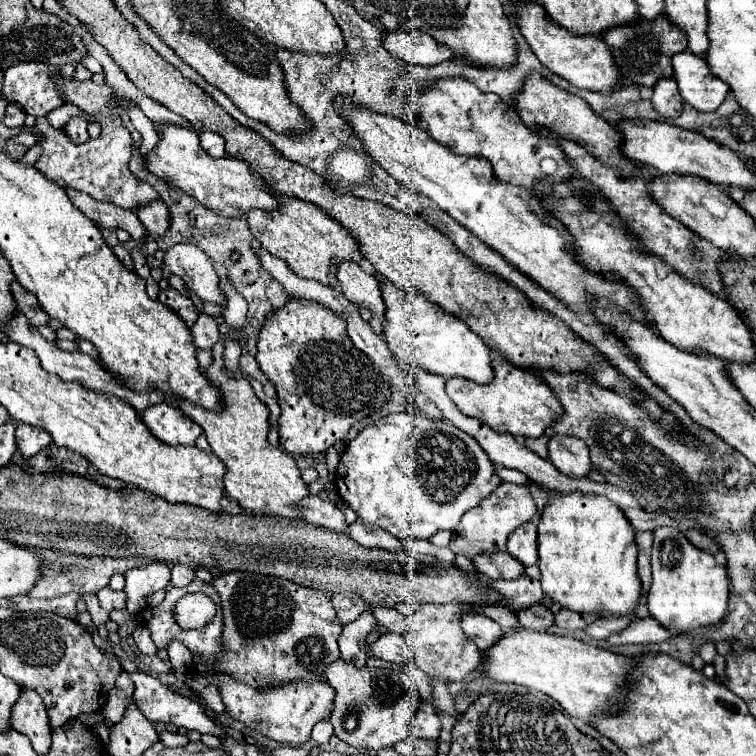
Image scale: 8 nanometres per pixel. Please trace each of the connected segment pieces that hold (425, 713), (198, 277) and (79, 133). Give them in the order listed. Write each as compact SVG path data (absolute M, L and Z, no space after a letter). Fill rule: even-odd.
M423 700L421 706L419 706L419 710L413 716L413 722L411 722L411 736L413 738L437 740L439 732L441 732L439 716L437 716L433 704L427 702L427 700Z
M173 244L163 256L163 274L177 274L185 286L207 302L225 302L225 294L219 292L219 278L213 270L213 262L201 248L193 244Z
M73 118L67 126L65 126L65 132L69 136L69 140L73 144L83 144L89 140L89 132L87 132L87 122L83 118Z

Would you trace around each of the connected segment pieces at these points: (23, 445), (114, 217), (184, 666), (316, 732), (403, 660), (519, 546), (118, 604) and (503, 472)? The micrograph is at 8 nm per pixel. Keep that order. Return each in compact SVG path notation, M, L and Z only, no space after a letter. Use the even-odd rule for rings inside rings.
M17 424L15 438L17 438L17 448L23 458L31 458L51 444L51 436L47 436L47 432L29 428L27 424Z
M65 188L69 200L81 210L85 212L87 218L95 220L95 224L99 228L109 228L109 230L127 230L131 234L133 240L143 240L145 236L145 228L143 224L139 222L137 214L133 210L125 210L125 208L117 208L115 204L111 202L99 202L79 190L71 190L71 188Z
M173 642L167 652L169 652L169 662L171 662L171 666L173 666L175 672L179 672L179 674L181 672L183 674L193 672L193 656L191 656L191 652L183 644Z
M319 720L317 724L315 724L315 728L313 728L313 740L317 742L317 744L323 744L323 742L327 742L329 738L333 736L333 726L331 726L331 722L329 720Z
M387 632L387 634L379 636L379 640L371 648L373 648L373 654L381 660L387 660L393 664L411 664L413 662L413 652L401 634Z
M533 522L521 524L507 538L507 552L523 566L537 564L537 526Z
M105 586L105 588L97 594L97 598L99 598L99 604L101 604L101 608L103 608L105 612L123 610L123 608L125 608L125 600L127 600L127 596L125 596L123 590L121 590L121 592L115 592L115 590L111 590L109 586Z
M495 466L495 472L505 480L505 482L513 482L513 484L519 484L519 486L531 486L533 482L519 470L507 470L507 468L501 468L501 466Z

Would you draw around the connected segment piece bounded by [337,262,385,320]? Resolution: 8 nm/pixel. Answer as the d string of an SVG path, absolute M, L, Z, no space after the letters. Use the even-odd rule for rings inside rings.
M343 262L337 270L337 280L341 282L347 300L359 308L371 310L373 316L385 320L385 302L381 296L381 284L369 272L365 272L357 262Z

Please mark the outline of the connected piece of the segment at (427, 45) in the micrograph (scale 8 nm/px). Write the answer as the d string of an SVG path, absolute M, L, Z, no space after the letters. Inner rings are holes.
M419 30L387 32L383 36L383 48L395 58L401 58L409 64L419 64L419 66L435 66L439 62L453 58L451 52L443 48L443 44L435 44L431 36Z

